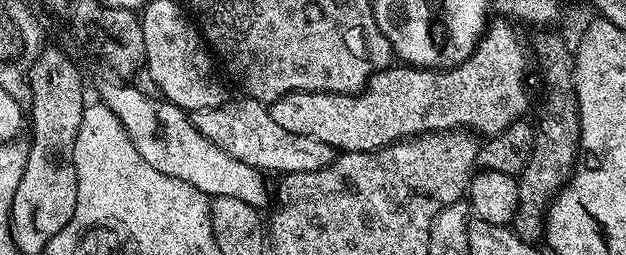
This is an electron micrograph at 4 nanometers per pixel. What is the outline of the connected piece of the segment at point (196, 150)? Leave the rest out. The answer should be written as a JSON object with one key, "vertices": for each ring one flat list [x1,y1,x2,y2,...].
{"vertices":[[112,79,102,86,100,103,106,104,117,115,131,142,135,142,135,150,139,150,147,166,155,166,159,174,167,174,195,186,210,198,243,198,243,202,255,206,258,210,264,209,268,200,270,203,271,188,270,185,269,188,265,185,267,176,260,168,241,162,239,158,227,154,222,148,203,138,203,134,199,134,192,119,179,105,164,98,152,100,137,88,124,88,120,79]]}

